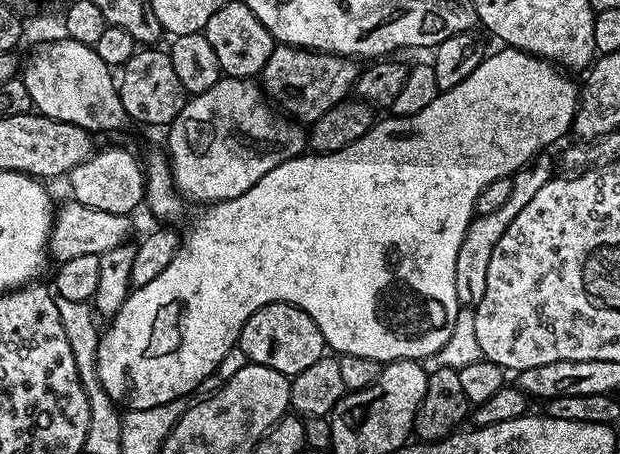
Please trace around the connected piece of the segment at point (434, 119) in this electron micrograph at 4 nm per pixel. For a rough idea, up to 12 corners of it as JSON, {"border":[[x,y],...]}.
{"border":[[500,47],[418,115],[209,204],[101,332],[106,395],[195,394],[275,301],[423,362],[482,187],[578,85]]}

